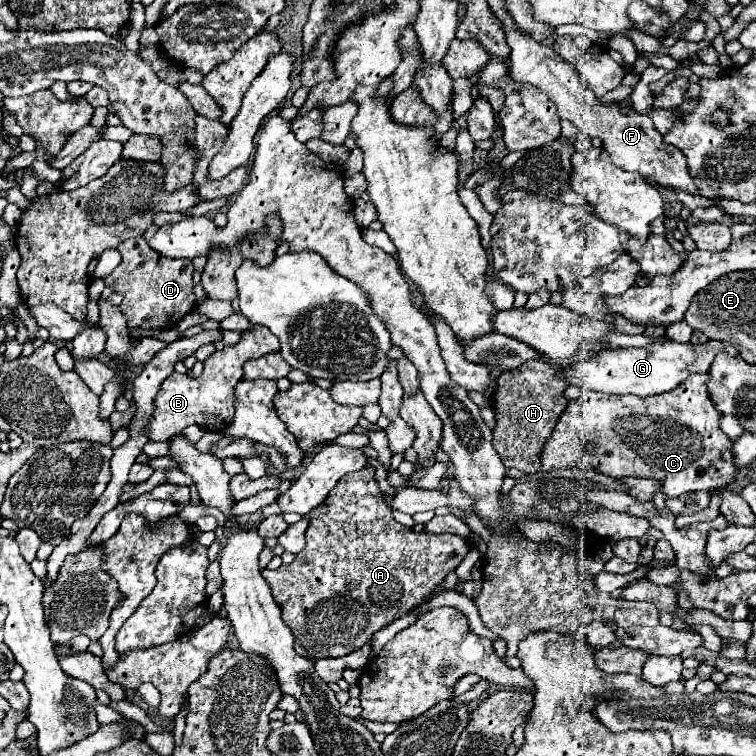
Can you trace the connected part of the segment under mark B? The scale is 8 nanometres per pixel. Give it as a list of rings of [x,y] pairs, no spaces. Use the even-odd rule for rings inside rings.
[[[252,324],[240,334],[240,340],[234,346],[224,346],[224,350],[214,352],[204,362],[202,376],[190,378],[187,373],[172,372],[162,382],[162,388],[156,396],[156,410],[150,420],[150,440],[164,442],[190,424],[198,424],[208,430],[222,430],[234,418],[234,386],[242,380],[242,364],[278,348],[280,344],[276,336],[266,326]]]

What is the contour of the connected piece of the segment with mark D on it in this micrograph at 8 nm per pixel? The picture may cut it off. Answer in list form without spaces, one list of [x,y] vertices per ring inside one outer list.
[[[146,238],[124,240],[118,246],[118,252],[122,254],[122,262],[104,278],[104,282],[108,288],[112,288],[112,292],[124,296],[118,308],[128,320],[128,328],[172,328],[194,310],[196,296],[192,292],[192,260],[166,258],[152,250]]]

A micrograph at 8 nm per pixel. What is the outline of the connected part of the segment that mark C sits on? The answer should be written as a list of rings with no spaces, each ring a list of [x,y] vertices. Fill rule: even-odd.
[[[694,374],[686,378],[678,388],[662,392],[658,396],[614,396],[604,392],[584,392],[580,398],[570,400],[562,412],[546,448],[542,452],[542,470],[550,472],[554,468],[588,468],[602,462],[602,472],[616,478],[652,478],[662,484],[662,492],[668,498],[676,498],[684,492],[696,490],[718,490],[730,484],[736,476],[734,468],[734,450],[730,440],[718,428],[718,412],[708,400],[706,392],[706,374]],[[594,442],[598,446],[596,456],[586,452],[586,444]]]

